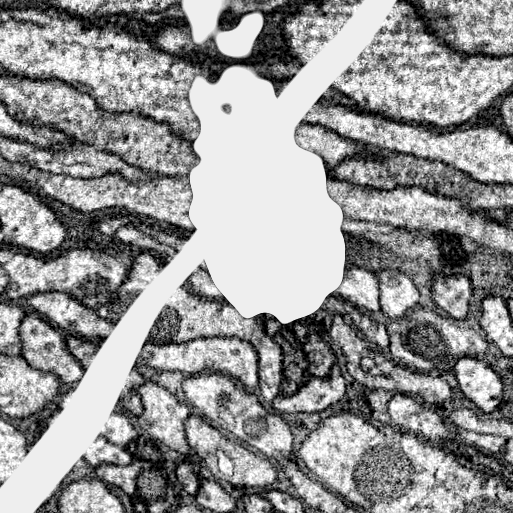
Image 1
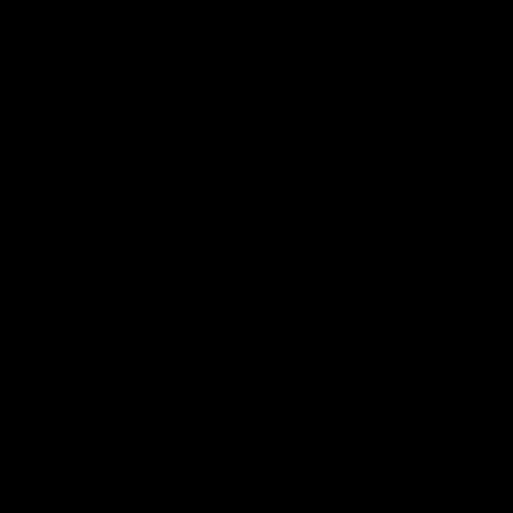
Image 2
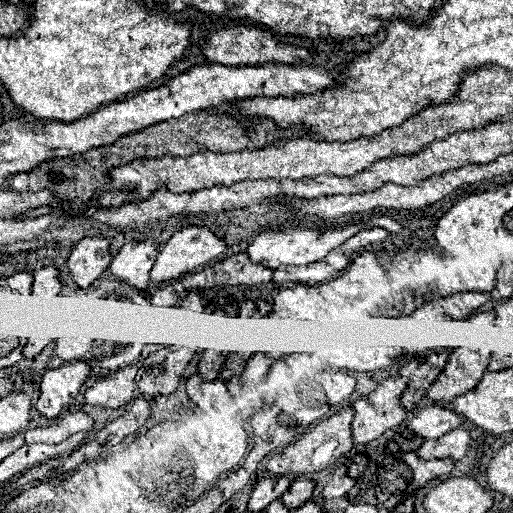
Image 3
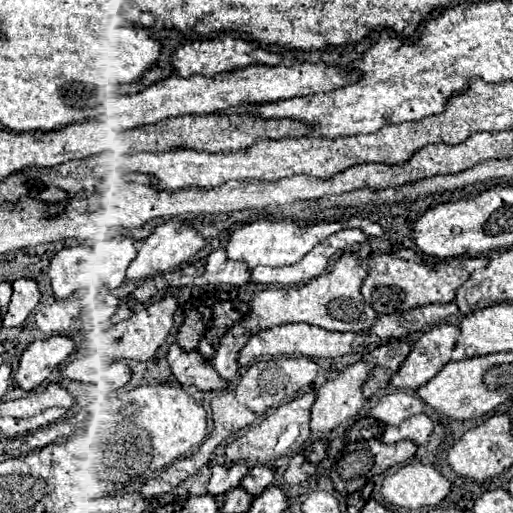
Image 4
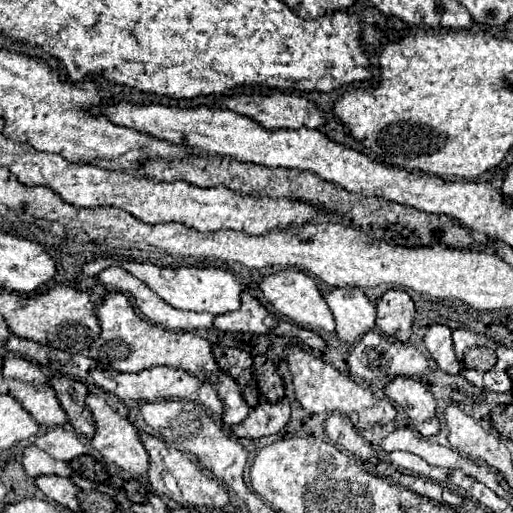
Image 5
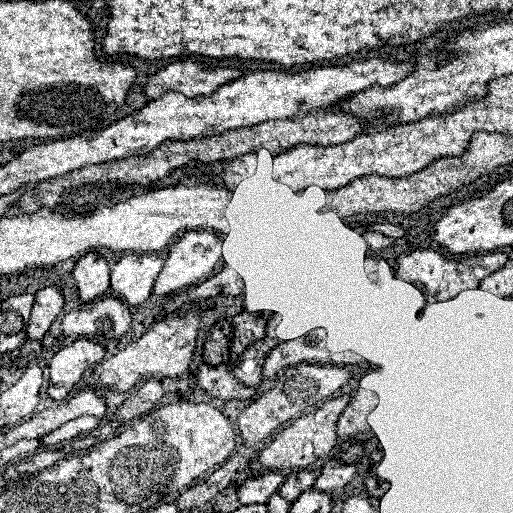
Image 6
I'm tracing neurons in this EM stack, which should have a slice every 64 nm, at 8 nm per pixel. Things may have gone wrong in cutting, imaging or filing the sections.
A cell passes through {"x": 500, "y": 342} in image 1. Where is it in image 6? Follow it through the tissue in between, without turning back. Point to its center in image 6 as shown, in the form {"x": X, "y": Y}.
{"x": 51, "y": 302}

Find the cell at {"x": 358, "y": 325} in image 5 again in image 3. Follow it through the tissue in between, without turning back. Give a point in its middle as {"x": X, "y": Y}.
{"x": 133, "y": 266}

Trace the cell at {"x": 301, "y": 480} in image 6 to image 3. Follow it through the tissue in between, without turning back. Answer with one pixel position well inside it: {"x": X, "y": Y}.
{"x": 301, "y": 490}

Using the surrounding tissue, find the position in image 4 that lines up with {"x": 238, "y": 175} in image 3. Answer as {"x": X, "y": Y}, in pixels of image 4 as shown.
{"x": 215, "y": 175}

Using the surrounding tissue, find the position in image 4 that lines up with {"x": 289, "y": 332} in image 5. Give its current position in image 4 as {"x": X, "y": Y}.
{"x": 180, "y": 280}

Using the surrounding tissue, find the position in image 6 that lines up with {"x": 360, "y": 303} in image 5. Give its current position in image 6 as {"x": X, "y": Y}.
{"x": 120, "y": 268}

